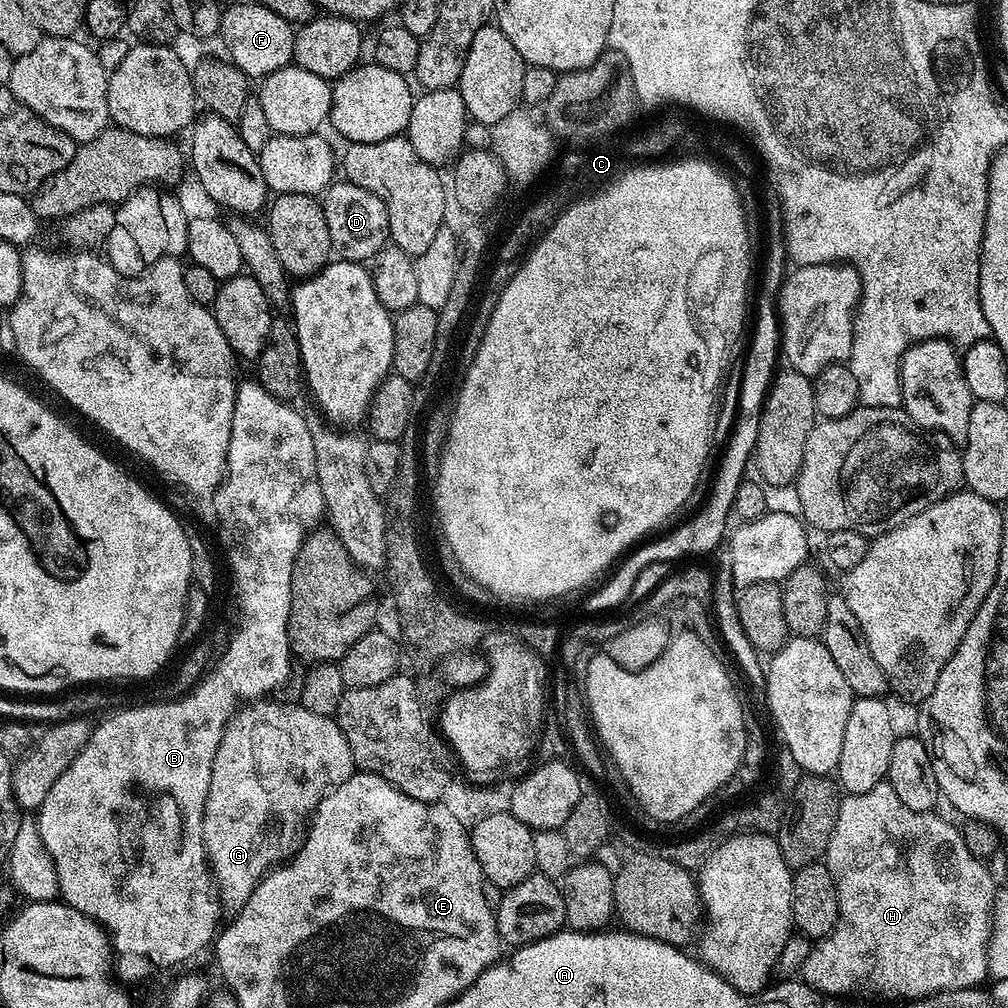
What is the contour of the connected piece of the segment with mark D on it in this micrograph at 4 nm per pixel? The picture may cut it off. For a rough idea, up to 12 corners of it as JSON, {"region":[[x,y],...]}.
{"region":[[333,182],[322,196],[332,251],[368,262],[389,243],[382,198]]}

